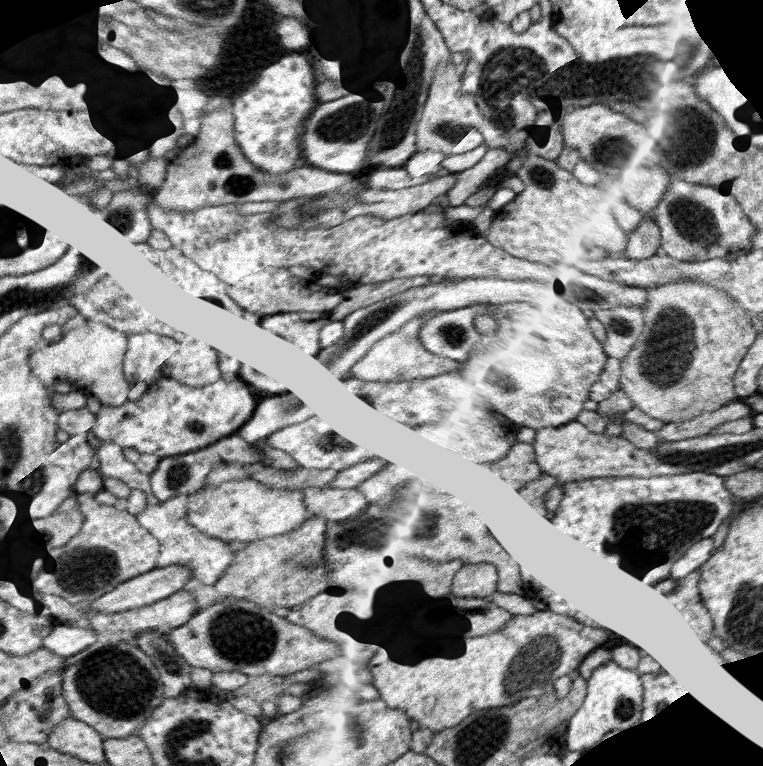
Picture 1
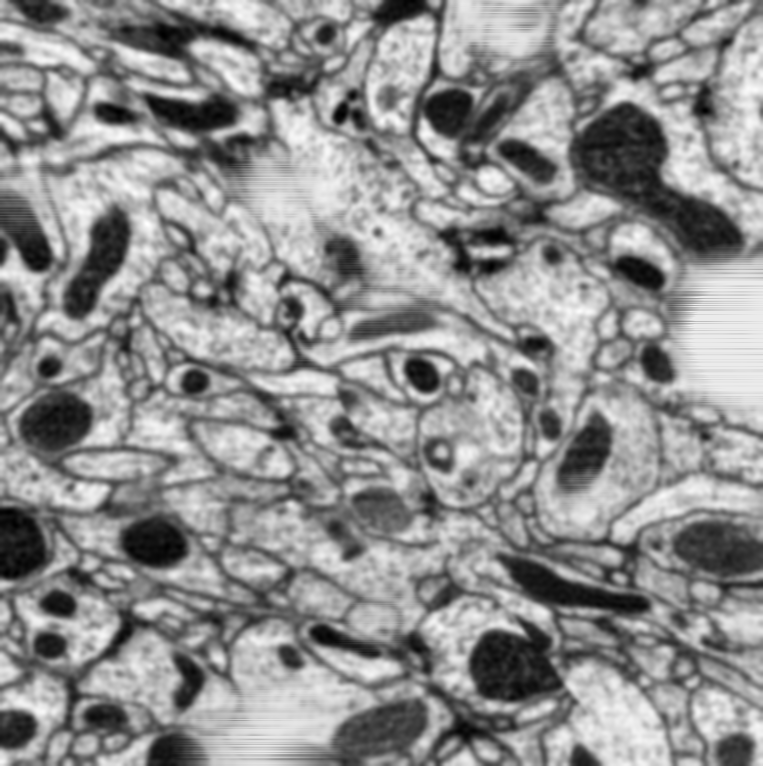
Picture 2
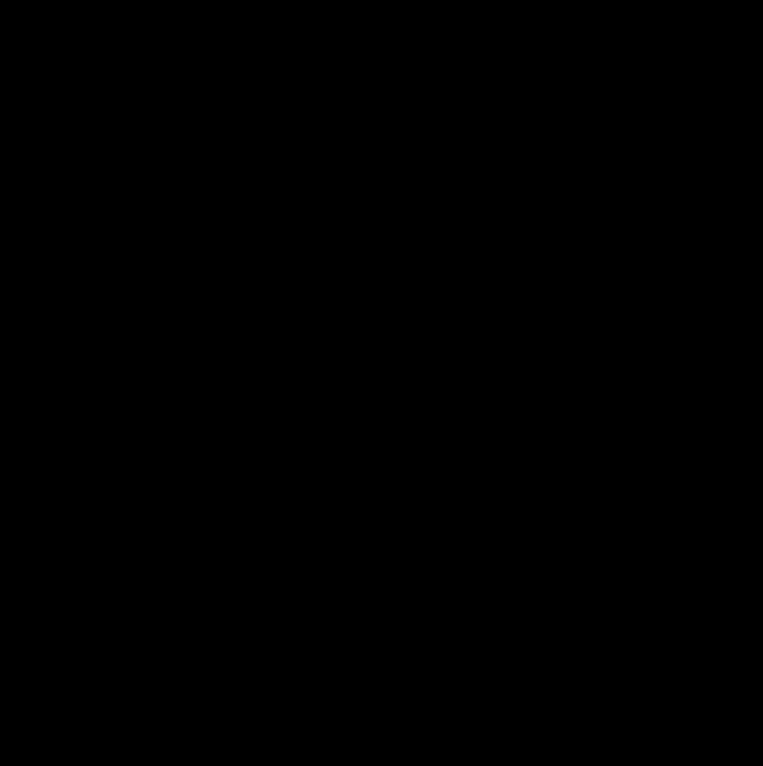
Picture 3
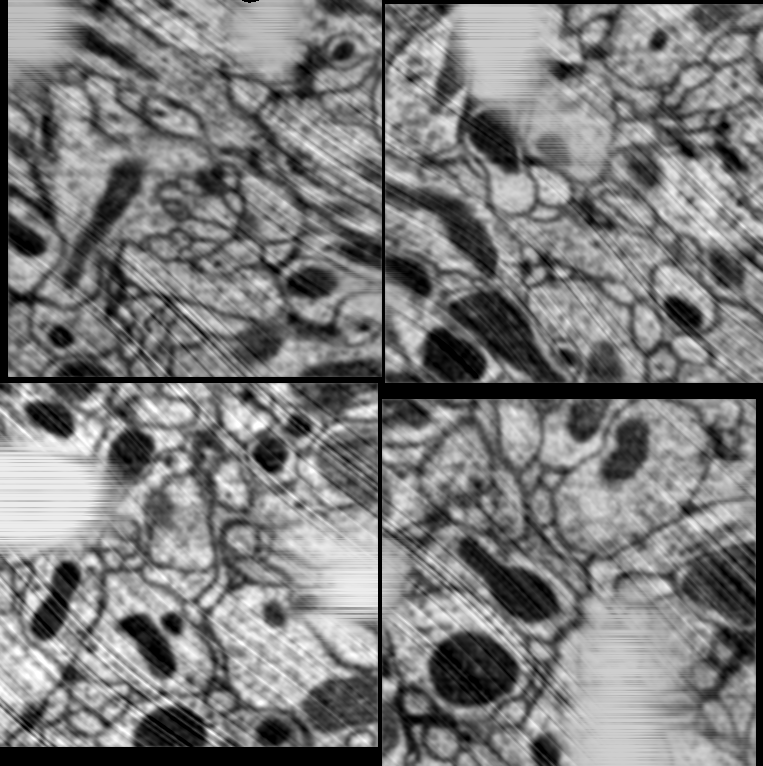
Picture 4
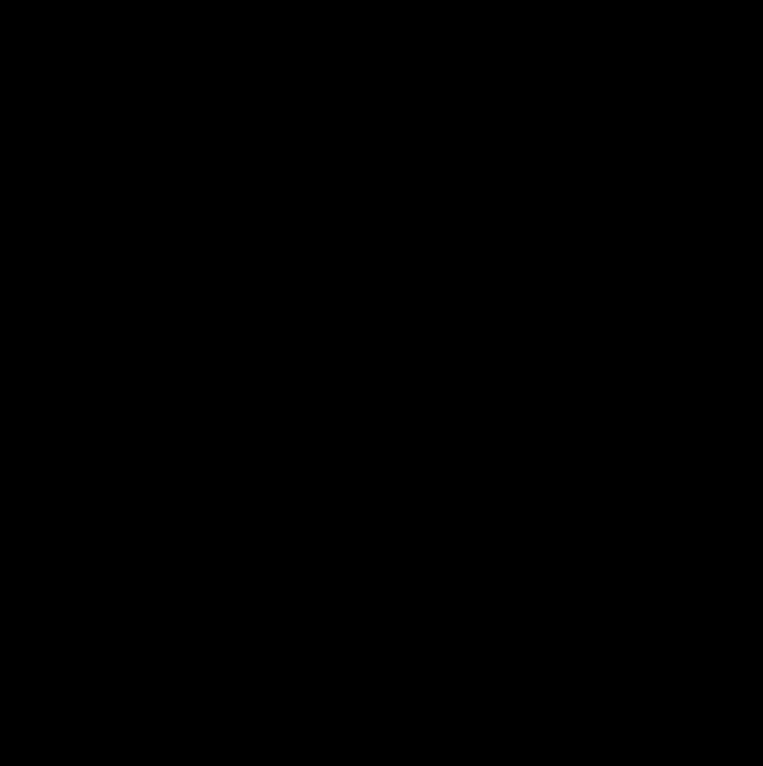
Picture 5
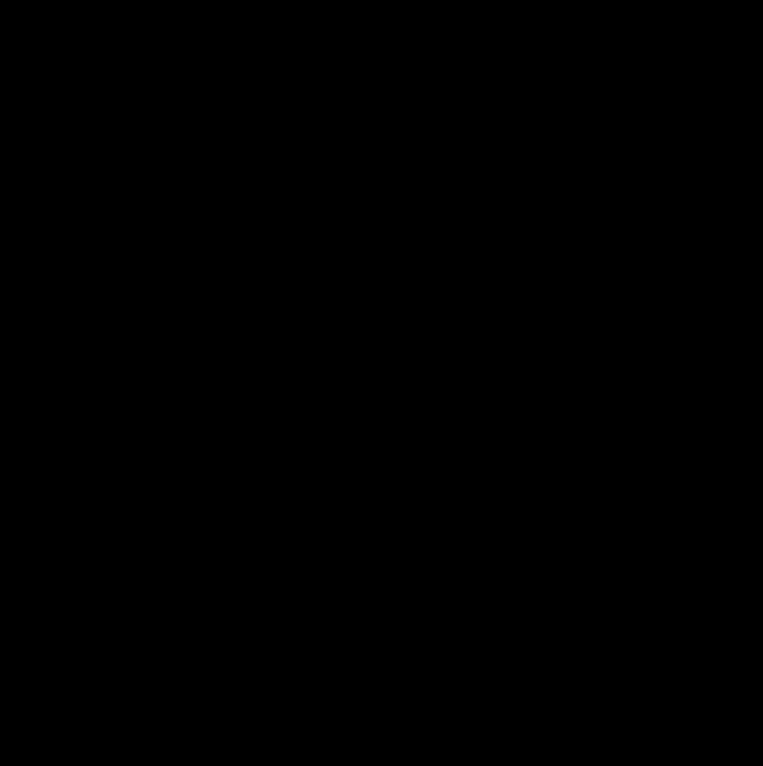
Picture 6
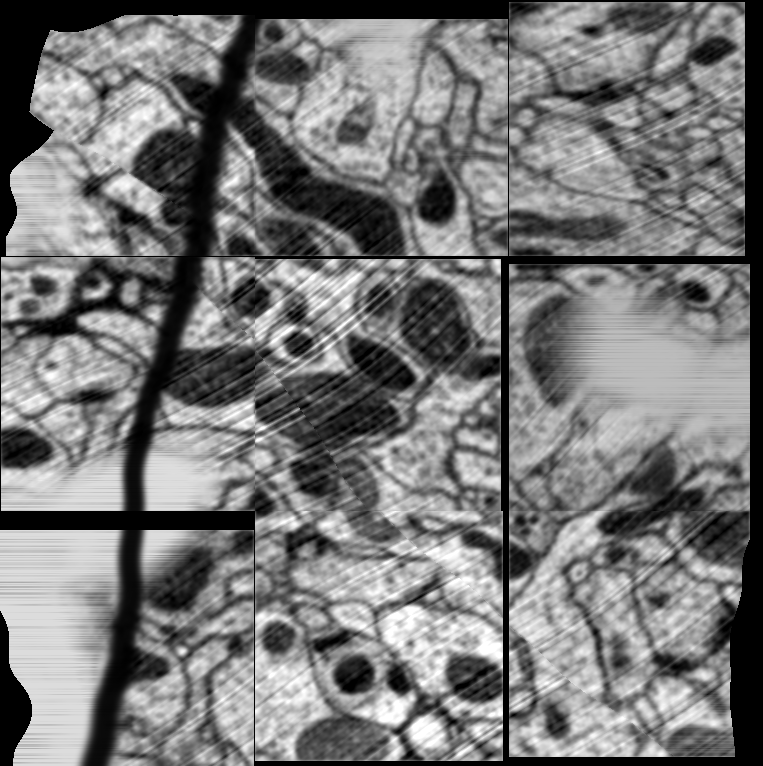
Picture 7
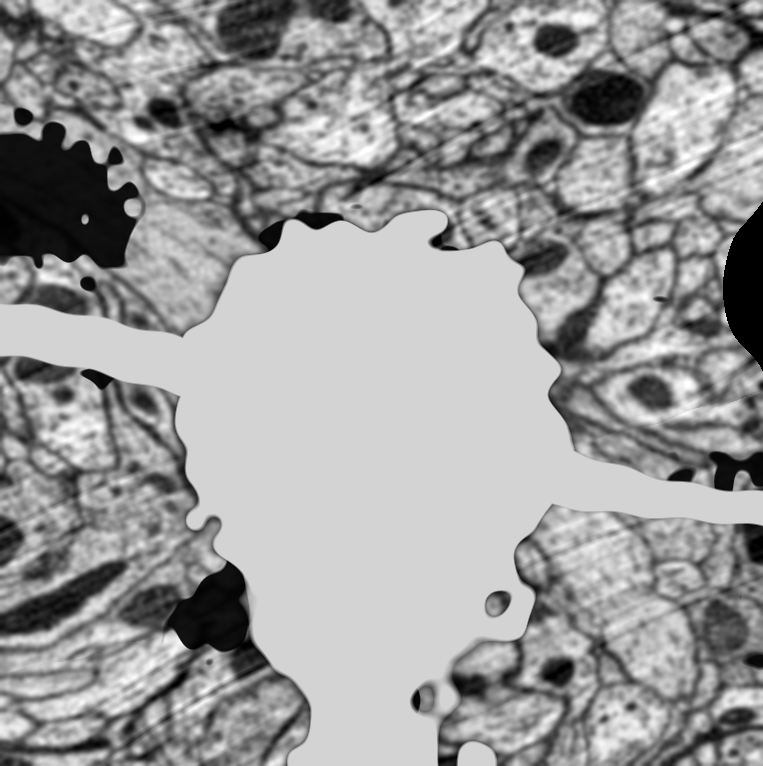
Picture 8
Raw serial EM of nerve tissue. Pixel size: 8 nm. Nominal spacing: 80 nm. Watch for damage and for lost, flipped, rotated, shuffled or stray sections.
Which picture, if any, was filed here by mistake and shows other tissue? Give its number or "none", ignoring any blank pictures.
8

